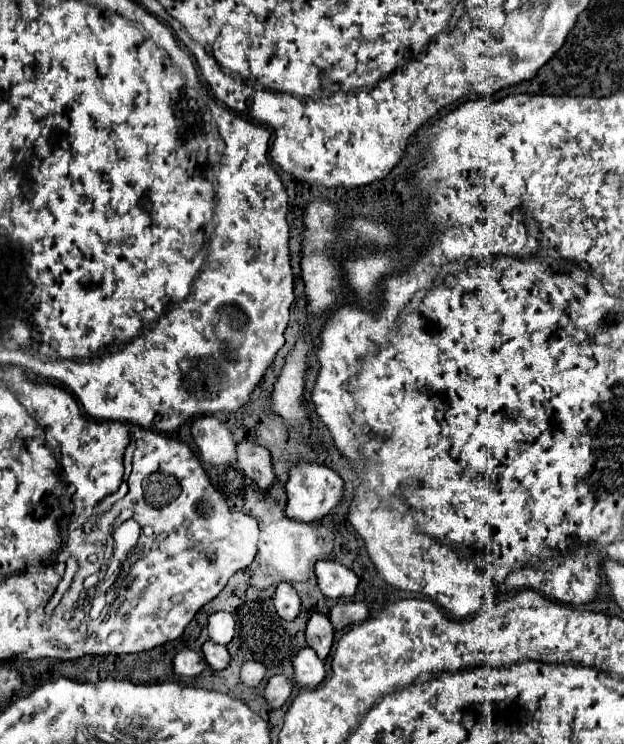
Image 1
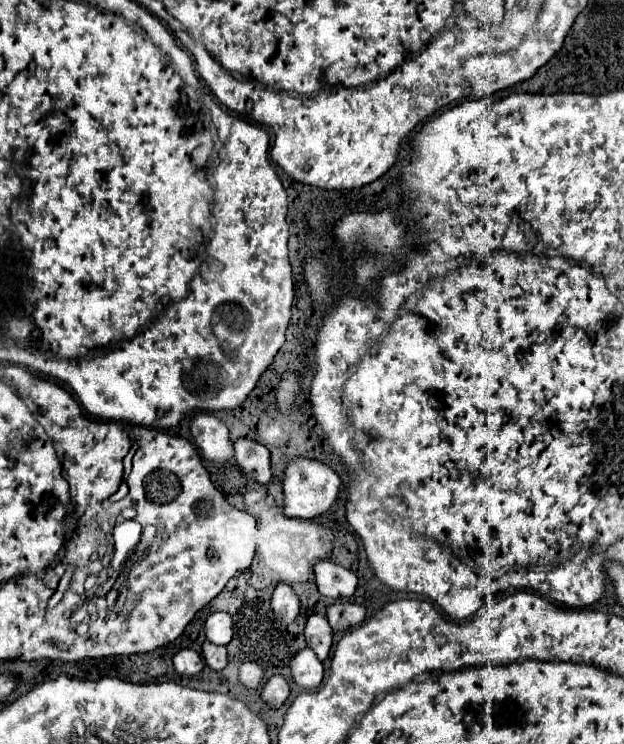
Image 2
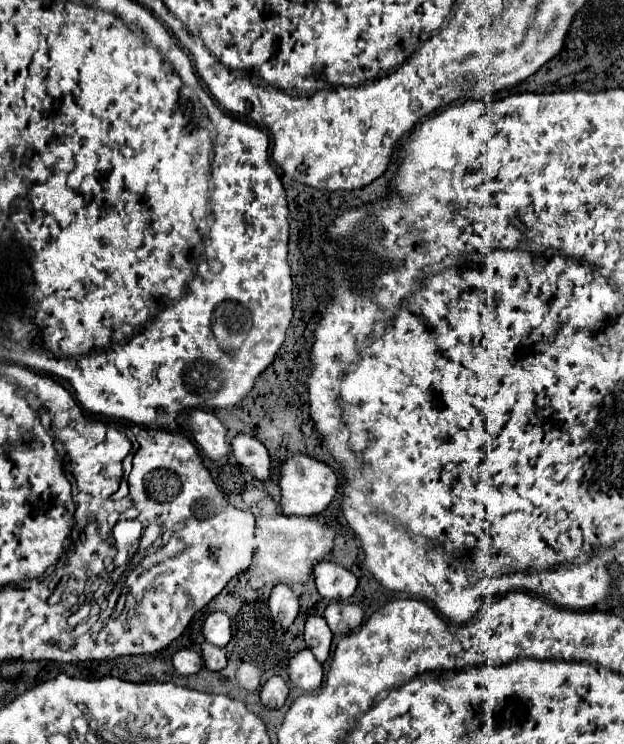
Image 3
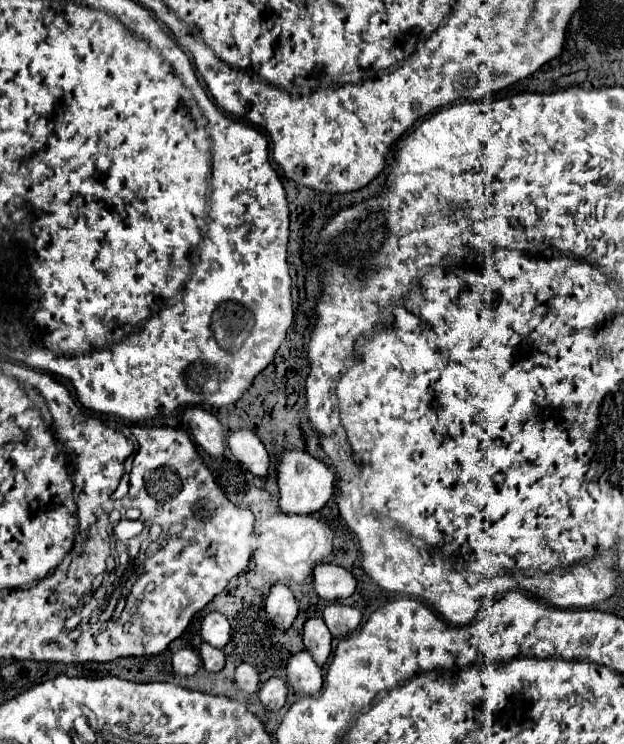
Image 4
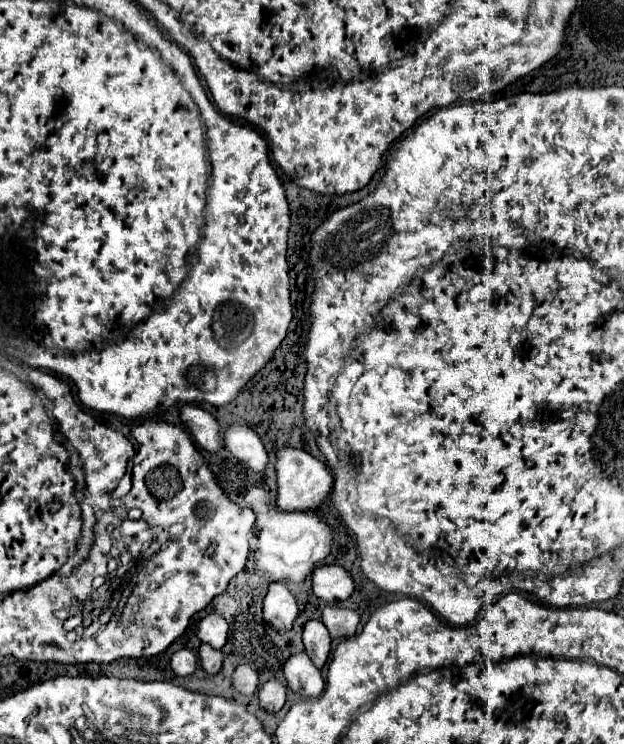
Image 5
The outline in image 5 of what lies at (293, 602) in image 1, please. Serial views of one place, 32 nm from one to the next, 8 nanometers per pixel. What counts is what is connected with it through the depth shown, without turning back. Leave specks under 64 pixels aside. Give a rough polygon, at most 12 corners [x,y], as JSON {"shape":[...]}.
{"shape":[[270,584],[262,610],[278,630],[290,630],[298,616],[292,592]]}

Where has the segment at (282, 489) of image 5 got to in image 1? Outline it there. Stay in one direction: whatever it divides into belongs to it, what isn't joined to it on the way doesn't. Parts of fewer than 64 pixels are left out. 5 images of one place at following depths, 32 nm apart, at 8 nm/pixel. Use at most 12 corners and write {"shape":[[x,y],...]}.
{"shape":[[296,464],[286,482],[288,518],[310,524],[342,502],[328,466]]}

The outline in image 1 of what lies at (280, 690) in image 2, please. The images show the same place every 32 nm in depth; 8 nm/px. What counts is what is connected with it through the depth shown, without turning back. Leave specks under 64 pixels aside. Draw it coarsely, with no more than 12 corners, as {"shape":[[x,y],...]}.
{"shape":[[284,674],[272,676],[264,696],[272,708],[284,706],[292,682]]}

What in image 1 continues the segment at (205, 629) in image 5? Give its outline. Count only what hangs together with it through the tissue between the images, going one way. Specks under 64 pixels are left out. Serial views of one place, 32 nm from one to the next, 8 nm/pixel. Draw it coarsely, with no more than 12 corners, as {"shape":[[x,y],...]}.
{"shape":[[230,612],[208,618],[208,634],[216,644],[234,638],[236,620]]}

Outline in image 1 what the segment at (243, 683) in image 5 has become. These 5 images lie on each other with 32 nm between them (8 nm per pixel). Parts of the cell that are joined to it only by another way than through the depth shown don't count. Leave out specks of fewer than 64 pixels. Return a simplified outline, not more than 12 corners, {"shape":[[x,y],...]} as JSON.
{"shape":[[246,662],[240,678],[248,686],[258,686],[266,674],[260,662]]}

